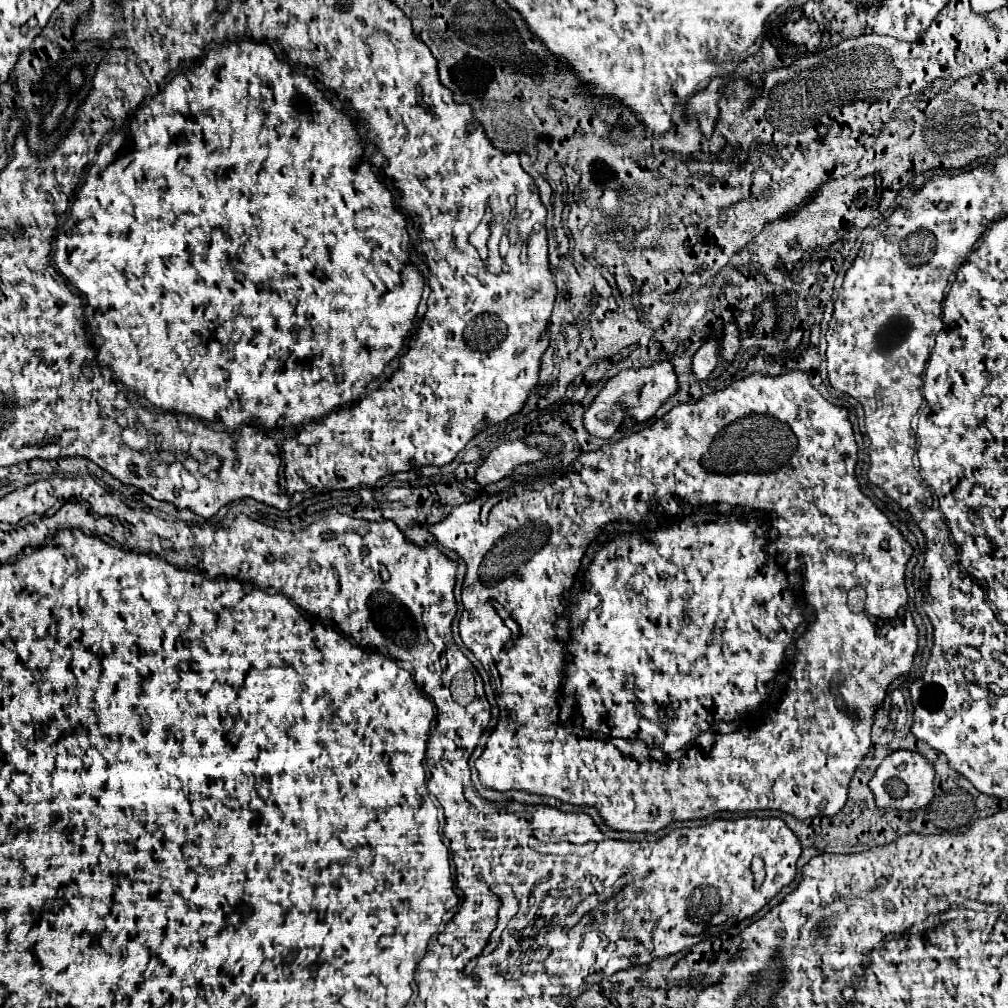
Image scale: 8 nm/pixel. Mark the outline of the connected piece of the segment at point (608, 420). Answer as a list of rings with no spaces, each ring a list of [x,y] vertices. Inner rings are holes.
[[[655,362],[651,366],[645,368],[629,368],[629,370],[621,370],[619,374],[615,374],[605,386],[603,390],[597,394],[597,398],[593,400],[591,408],[585,412],[583,416],[583,424],[585,430],[597,438],[611,438],[623,416],[631,414],[637,422],[647,422],[649,418],[655,416],[655,412],[677,392],[677,374],[675,368],[669,362]]]

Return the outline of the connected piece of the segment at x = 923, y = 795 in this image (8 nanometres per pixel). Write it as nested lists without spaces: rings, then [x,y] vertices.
[[[897,750],[891,752],[875,770],[869,788],[875,796],[875,804],[877,808],[897,808],[897,810],[919,810],[925,808],[933,796],[935,796],[935,788],[933,788],[933,780],[935,780],[935,772],[931,768],[931,764],[927,764],[927,760],[911,750]]]

